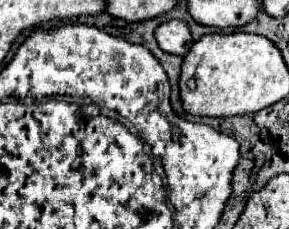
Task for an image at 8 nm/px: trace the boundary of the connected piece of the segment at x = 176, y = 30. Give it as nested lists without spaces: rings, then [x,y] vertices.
[[[169,20],[163,22],[157,30],[155,30],[155,38],[157,44],[163,52],[167,54],[175,54],[175,56],[185,56],[191,46],[193,46],[193,36],[191,30],[185,22],[181,20]]]

